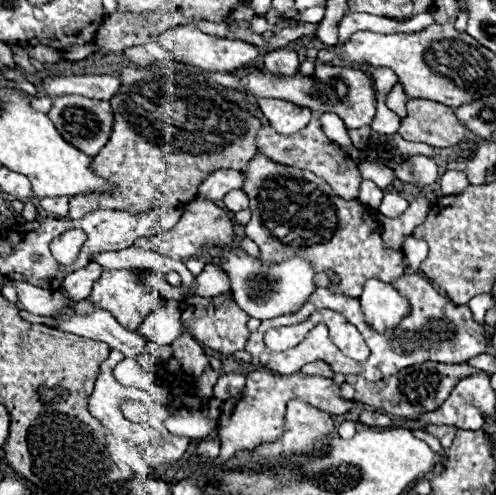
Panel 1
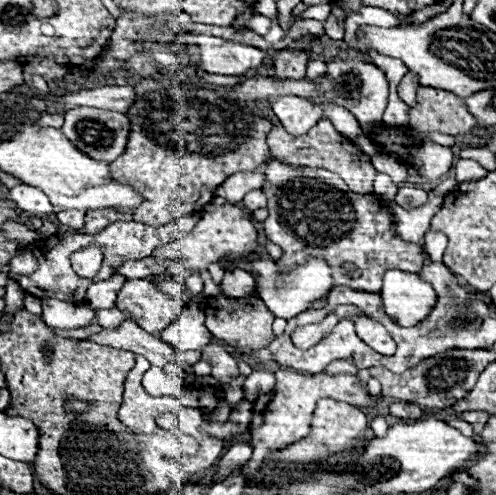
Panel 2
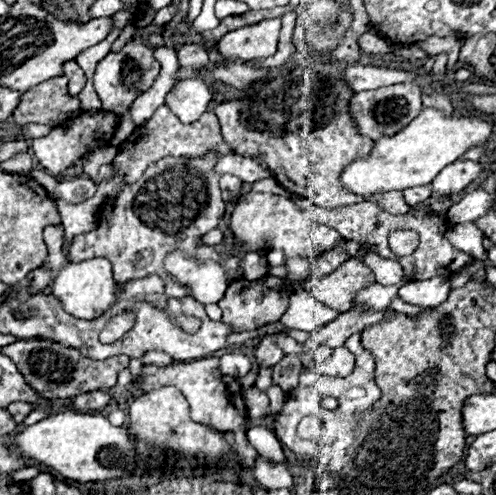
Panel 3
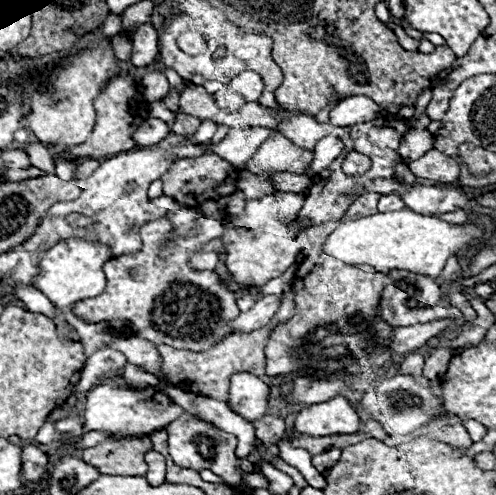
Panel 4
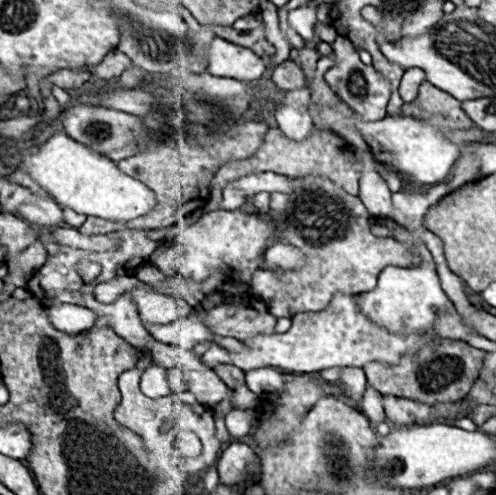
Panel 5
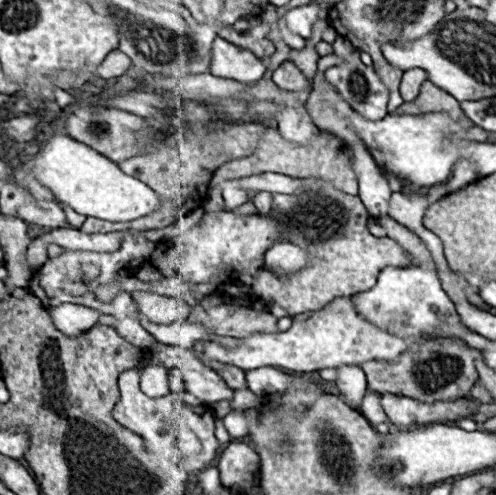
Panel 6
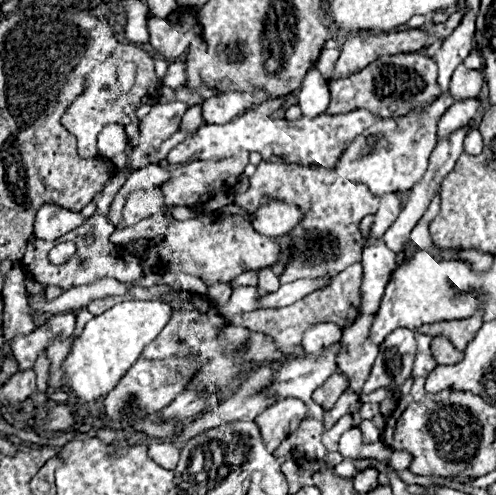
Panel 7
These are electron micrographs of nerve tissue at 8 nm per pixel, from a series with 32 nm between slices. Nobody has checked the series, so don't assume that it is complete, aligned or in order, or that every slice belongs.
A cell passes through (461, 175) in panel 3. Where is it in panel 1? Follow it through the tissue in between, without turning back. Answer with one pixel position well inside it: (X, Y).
(16, 185)

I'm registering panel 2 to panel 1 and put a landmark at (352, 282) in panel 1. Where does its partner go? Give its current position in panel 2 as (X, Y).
(374, 276)

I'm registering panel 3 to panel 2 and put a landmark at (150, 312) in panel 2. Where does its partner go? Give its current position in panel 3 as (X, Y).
(342, 292)

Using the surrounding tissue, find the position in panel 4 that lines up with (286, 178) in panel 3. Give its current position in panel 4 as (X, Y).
(300, 281)

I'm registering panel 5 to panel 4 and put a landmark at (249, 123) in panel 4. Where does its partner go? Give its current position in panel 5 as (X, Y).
(168, 348)

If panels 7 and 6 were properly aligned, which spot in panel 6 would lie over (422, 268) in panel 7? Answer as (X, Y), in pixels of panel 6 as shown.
(415, 169)

